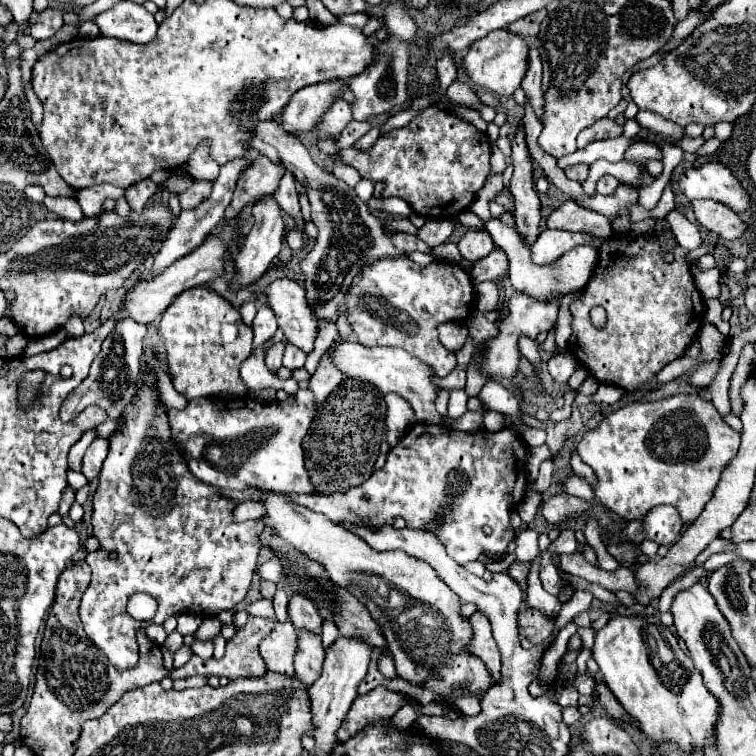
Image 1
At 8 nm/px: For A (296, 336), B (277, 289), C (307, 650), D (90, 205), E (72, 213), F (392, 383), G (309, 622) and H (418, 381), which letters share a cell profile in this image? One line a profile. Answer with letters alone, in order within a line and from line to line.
A B
C
D
E
F H
G

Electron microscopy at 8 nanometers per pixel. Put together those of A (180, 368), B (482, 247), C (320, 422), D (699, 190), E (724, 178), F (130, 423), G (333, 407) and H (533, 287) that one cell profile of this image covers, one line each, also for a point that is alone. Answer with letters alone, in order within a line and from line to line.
A
B
C G
D E
F
H

